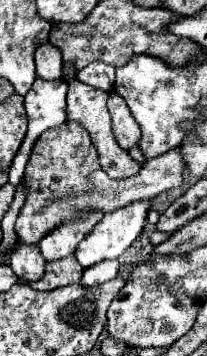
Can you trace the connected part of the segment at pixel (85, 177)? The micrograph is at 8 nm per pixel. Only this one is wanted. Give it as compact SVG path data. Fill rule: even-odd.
M66 121L60 127L44 131L32 149L22 179L26 187L26 201L16 221L18 239L20 243L38 243L52 229L74 221L76 217L88 217L94 211L106 215L134 201L152 199L158 193L182 185L182 171L184 159L176 147L160 157L148 159L136 177L118 181L110 179L98 163L98 153L90 143L88 133L78 123Z

